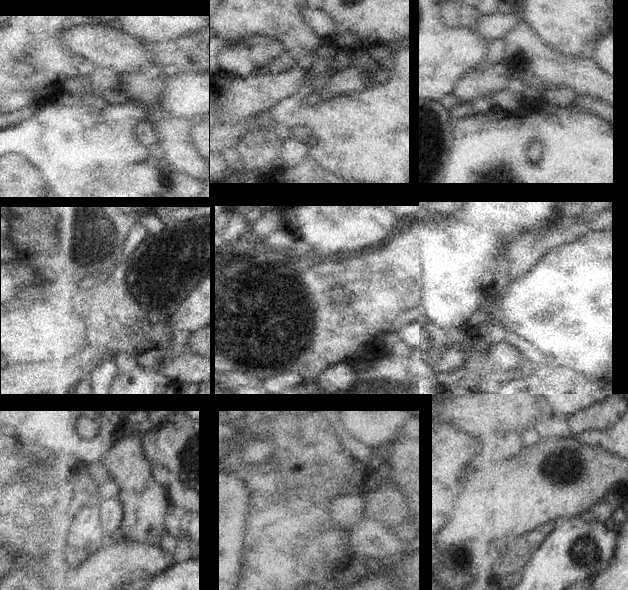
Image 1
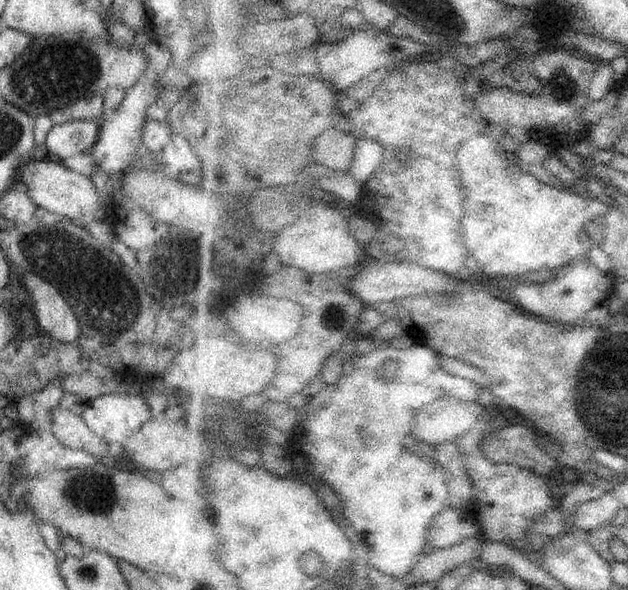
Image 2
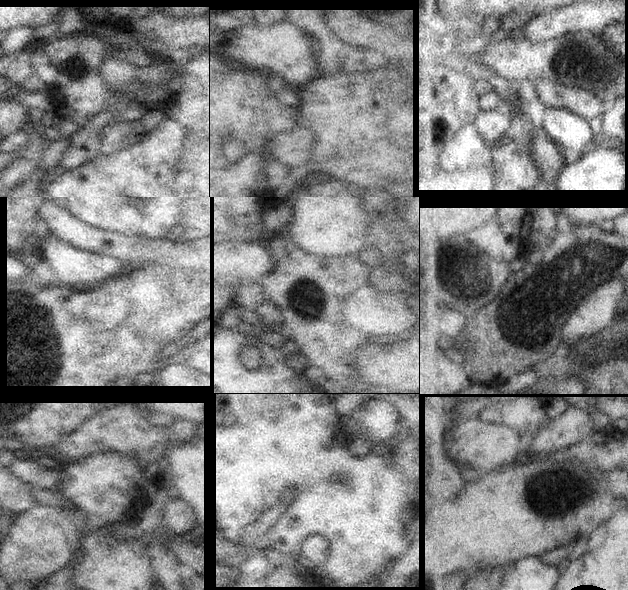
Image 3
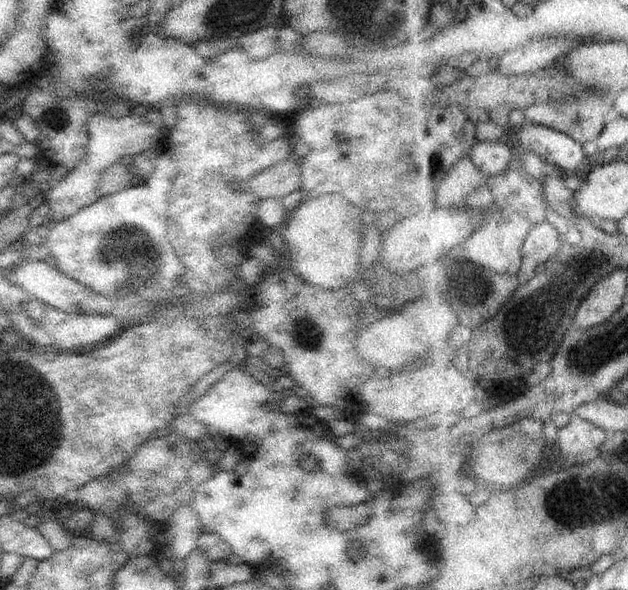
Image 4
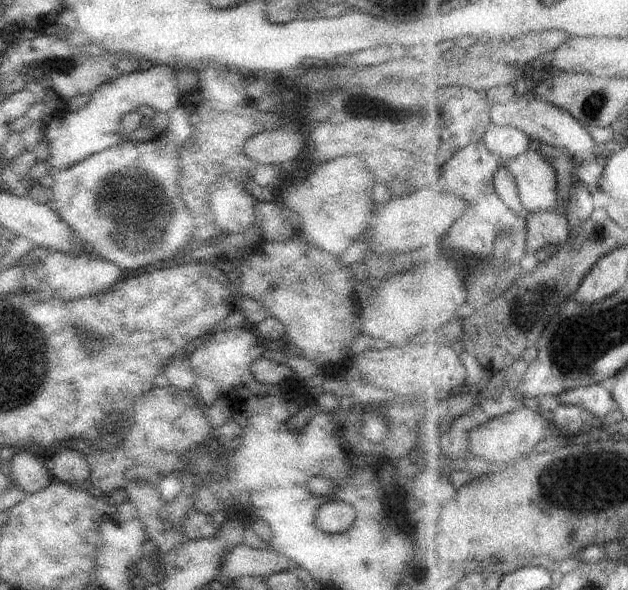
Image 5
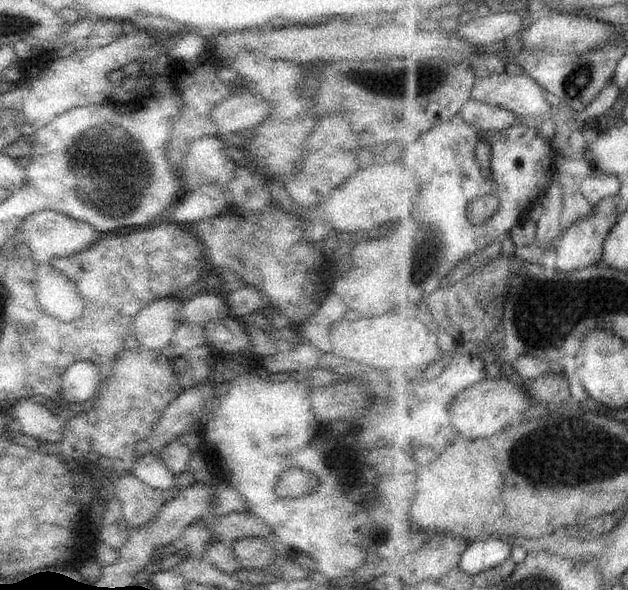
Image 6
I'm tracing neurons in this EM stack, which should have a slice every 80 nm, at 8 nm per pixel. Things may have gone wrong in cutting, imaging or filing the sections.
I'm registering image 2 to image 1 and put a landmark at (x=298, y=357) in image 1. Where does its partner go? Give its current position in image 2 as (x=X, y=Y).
(x=590, y=429)

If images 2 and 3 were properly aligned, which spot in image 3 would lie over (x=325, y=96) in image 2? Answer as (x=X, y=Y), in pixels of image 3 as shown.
(x=315, y=90)

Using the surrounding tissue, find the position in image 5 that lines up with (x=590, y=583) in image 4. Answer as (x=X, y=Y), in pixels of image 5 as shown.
(x=566, y=569)

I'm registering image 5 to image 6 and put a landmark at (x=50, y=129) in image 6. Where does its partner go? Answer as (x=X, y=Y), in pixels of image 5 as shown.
(x=73, y=173)

